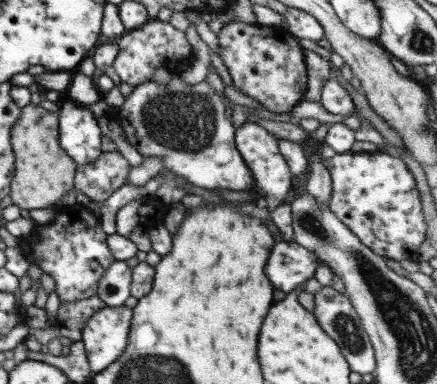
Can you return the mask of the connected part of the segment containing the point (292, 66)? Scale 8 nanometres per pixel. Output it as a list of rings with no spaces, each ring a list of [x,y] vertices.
[[[233,23],[221,29],[217,34],[217,41],[218,56],[223,60],[223,65],[227,68],[234,87],[241,93],[247,97],[253,97],[261,106],[265,106],[276,114],[289,112],[303,99],[307,91],[307,65],[304,49],[299,44],[298,38],[285,30],[272,26]]]

